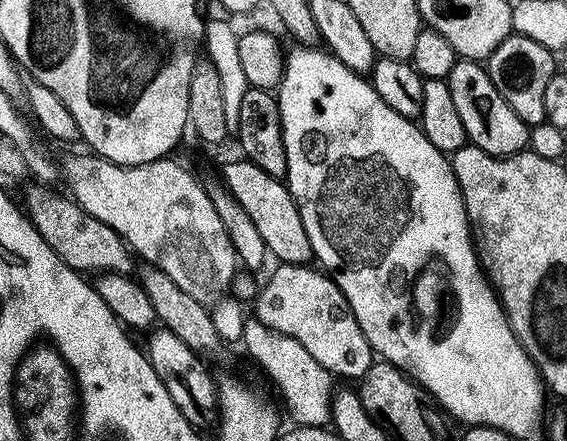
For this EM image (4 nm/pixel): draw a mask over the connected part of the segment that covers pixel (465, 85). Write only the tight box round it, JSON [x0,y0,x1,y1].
[447,59,530,157]

